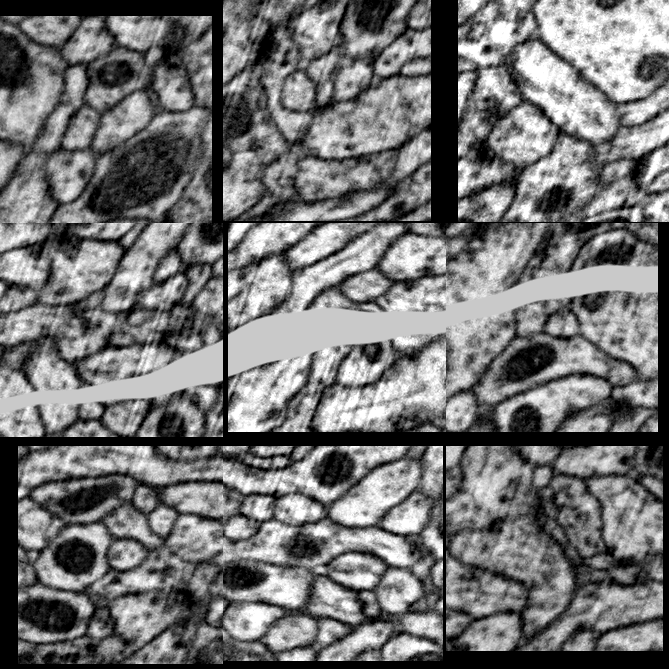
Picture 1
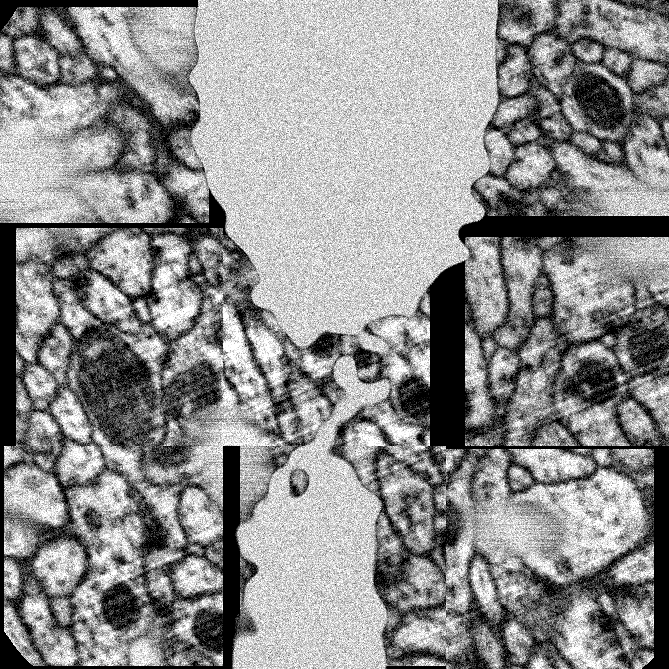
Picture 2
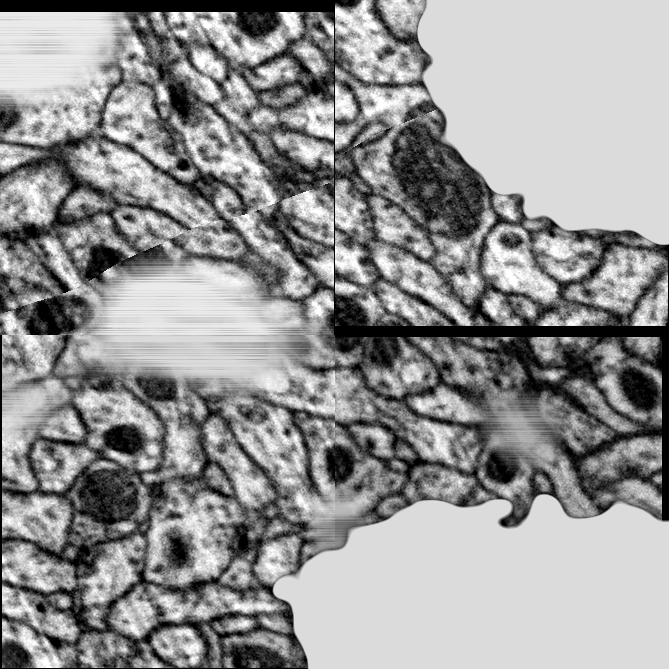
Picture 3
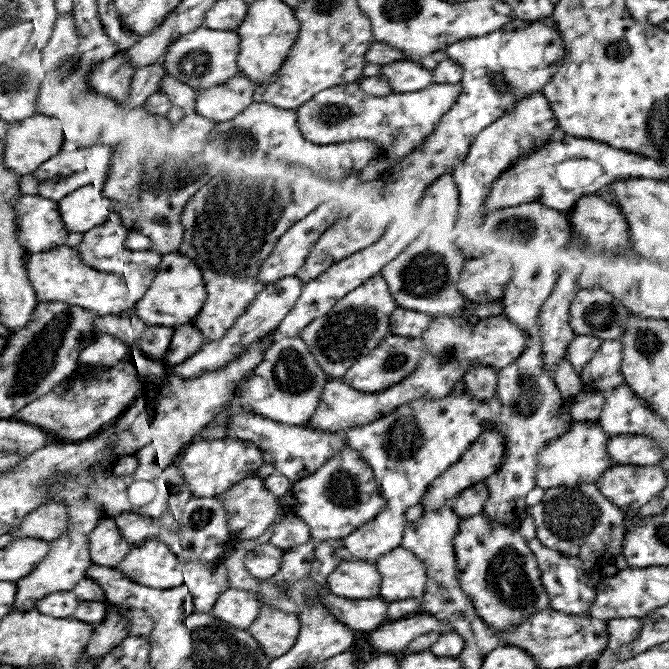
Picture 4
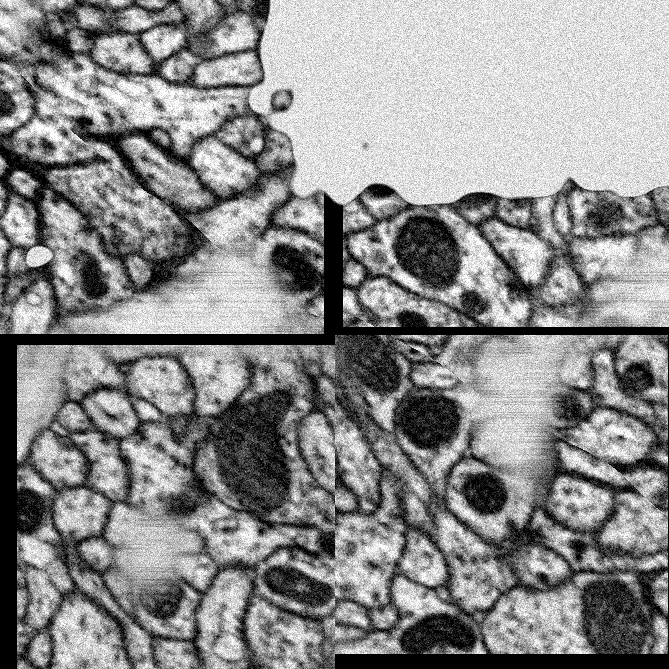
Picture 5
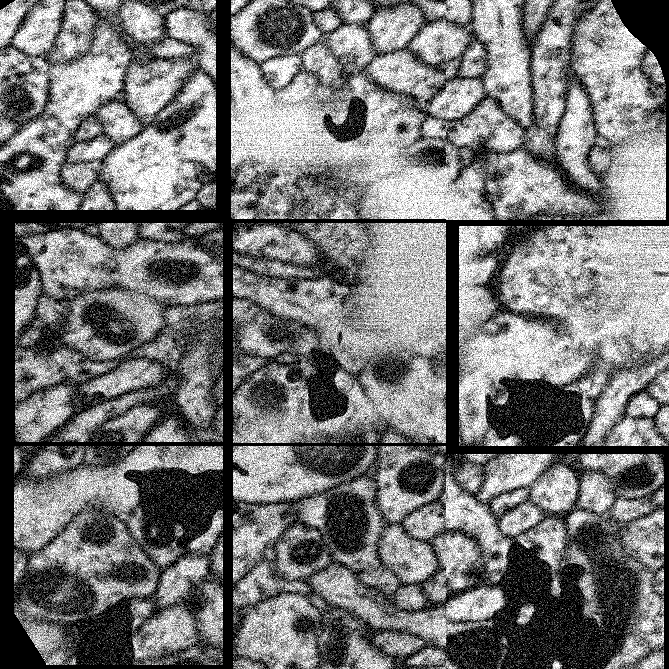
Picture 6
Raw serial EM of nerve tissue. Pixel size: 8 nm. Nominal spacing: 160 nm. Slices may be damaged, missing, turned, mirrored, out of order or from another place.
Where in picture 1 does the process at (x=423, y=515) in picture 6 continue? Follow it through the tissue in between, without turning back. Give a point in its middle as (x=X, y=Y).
(x=386, y=486)

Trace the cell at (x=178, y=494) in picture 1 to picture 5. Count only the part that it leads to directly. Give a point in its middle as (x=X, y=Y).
(x=282, y=147)

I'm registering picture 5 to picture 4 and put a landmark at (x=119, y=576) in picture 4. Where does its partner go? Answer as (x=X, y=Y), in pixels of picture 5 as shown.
(x=177, y=23)

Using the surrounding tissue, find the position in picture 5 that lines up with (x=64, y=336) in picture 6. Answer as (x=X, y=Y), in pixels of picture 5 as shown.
(x=531, y=536)

